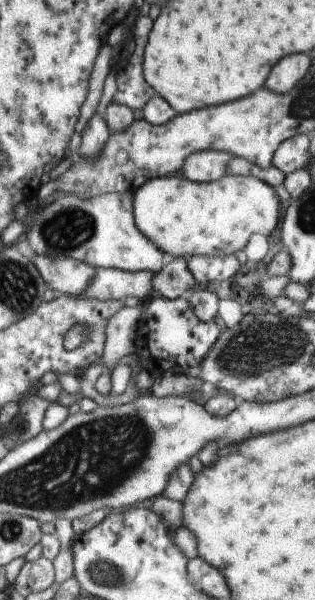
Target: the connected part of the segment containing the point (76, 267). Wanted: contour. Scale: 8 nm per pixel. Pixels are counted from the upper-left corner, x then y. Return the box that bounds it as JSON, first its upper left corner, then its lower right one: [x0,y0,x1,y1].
[30,255,95,297]

